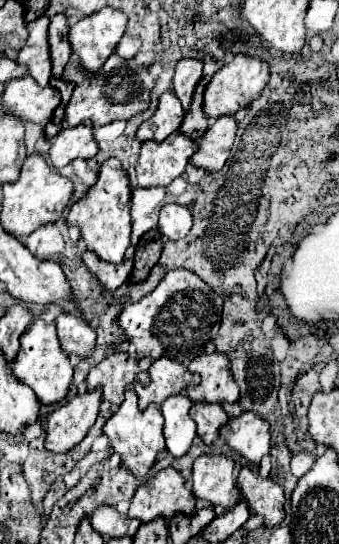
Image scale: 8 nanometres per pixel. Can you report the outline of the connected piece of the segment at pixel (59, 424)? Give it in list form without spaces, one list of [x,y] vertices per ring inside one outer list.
[[[93,390],[85,392],[83,396],[75,396],[69,404],[49,414],[45,428],[47,450],[55,454],[65,454],[75,448],[93,426],[99,412],[99,402],[101,392]]]

